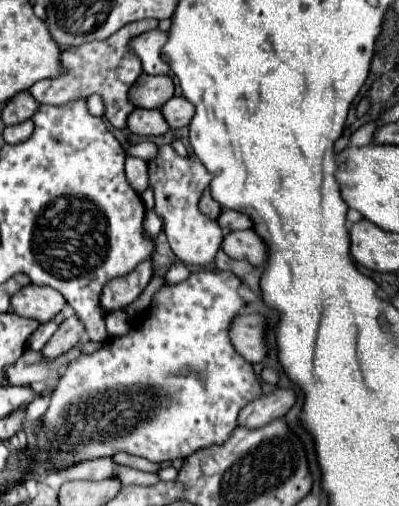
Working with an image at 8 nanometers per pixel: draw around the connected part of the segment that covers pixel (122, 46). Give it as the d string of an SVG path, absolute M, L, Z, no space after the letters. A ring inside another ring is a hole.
M147 18L141 22L133 22L129 26L123 26L121 30L117 30L117 34L113 34L107 40L93 40L93 42L65 48L61 54L63 72L55 78L45 78L41 82L35 82L29 88L29 92L41 104L67 104L67 102L73 102L79 98L87 98L91 94L99 94L104 101L105 118L114 128L126 128L127 118L135 109L128 99L129 88L137 80L137 76L143 72L137 56L129 54L127 42L129 42L129 38L133 38L141 32L157 28L157 24L159 24L159 20Z

